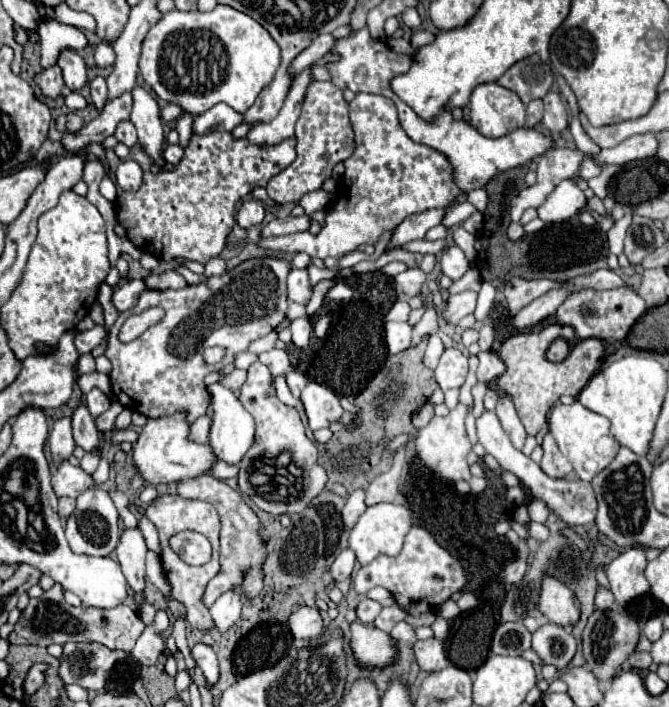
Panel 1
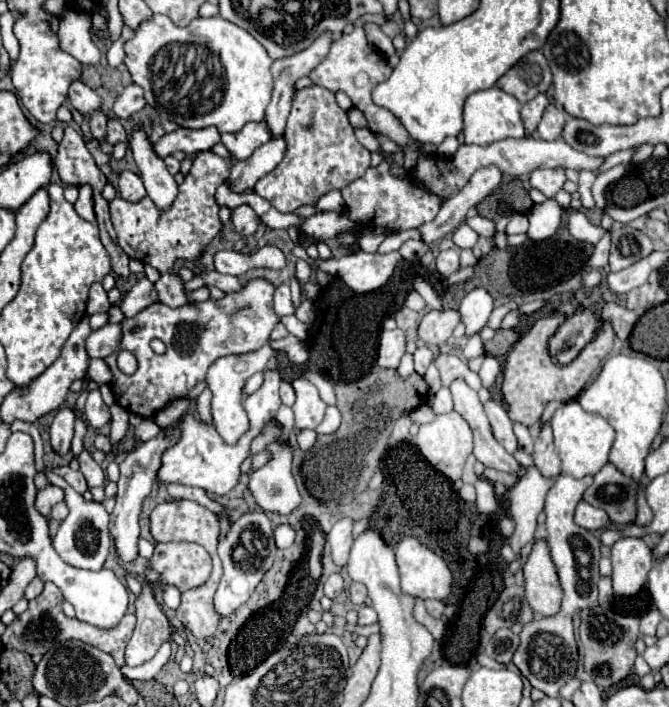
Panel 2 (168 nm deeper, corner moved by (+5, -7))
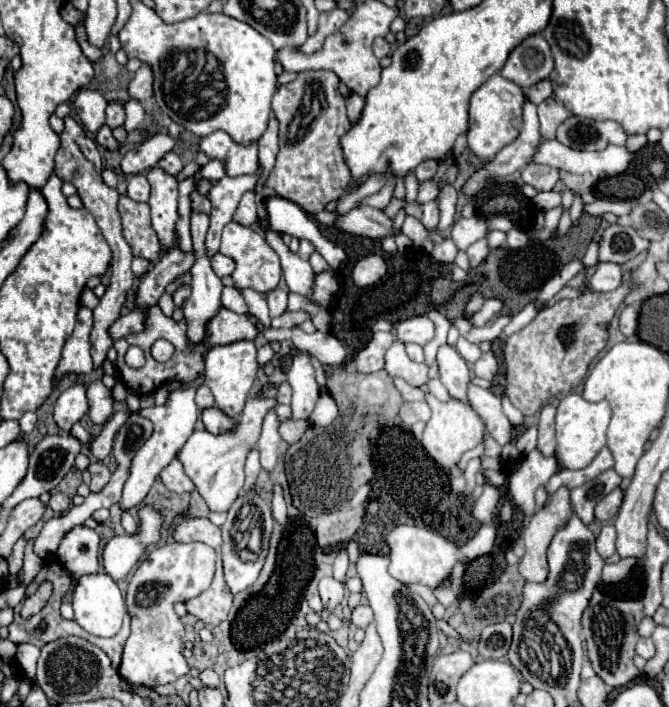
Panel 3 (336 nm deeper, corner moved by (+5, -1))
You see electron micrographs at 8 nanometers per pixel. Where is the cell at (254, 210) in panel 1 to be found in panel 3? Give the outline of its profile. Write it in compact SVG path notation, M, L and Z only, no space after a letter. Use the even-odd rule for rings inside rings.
M248 191L244 193L236 213L234 213L234 221L240 225L254 225L258 221L258 213L256 213L256 201L254 201L254 193Z

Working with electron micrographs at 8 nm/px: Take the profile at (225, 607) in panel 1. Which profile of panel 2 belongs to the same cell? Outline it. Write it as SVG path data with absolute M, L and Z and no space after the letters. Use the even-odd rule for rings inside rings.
M248 513L230 525L228 533L218 543L218 555L222 559L224 575L214 595L214 609L220 617L228 617L242 603L246 603L246 599L254 593L264 573L272 567L274 553L276 553L276 545L272 537L272 525L266 513Z

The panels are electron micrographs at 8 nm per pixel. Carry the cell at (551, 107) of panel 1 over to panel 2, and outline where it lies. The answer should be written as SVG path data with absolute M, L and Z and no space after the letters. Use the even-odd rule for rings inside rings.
M548 105L544 115L542 115L542 121L538 125L538 135L546 141L552 141L552 139L558 139L562 135L562 127L564 127L564 117L566 113L556 109L554 105Z

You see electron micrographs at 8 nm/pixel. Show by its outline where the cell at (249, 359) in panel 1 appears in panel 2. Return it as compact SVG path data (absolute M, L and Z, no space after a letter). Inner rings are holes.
M264 345L262 349L258 351L252 351L252 353L244 353L244 355L228 355L228 357L220 357L210 369L208 369L208 375L206 375L206 383L212 391L212 417L214 417L214 427L218 431L218 435L224 439L224 443L228 445L234 445L238 443L238 439L248 431L248 415L242 407L242 387L244 387L244 381L258 373L258 371L264 371L266 369L266 363L268 359L274 355L274 349L270 345Z

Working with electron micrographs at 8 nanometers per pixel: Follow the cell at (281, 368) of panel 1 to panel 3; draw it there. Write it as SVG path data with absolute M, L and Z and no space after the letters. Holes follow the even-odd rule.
M272 389L272 397L250 397L240 415L240 429L236 429L232 437L216 437L208 431L194 431L192 437L186 441L184 449L180 451L178 459L184 465L188 477L194 481L198 493L202 495L210 511L224 513L238 499L238 493L244 485L244 461L248 449L256 445L264 413L268 413L272 405L276 405L276 389Z

